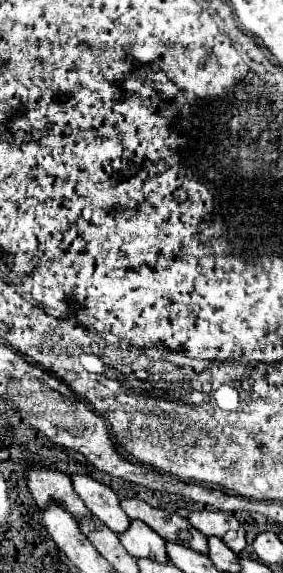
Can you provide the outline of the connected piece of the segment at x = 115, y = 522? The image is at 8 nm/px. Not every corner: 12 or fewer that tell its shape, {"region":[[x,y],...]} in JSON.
{"region":[[90,476],[72,484],[86,508],[112,532],[128,530],[120,498]]}

